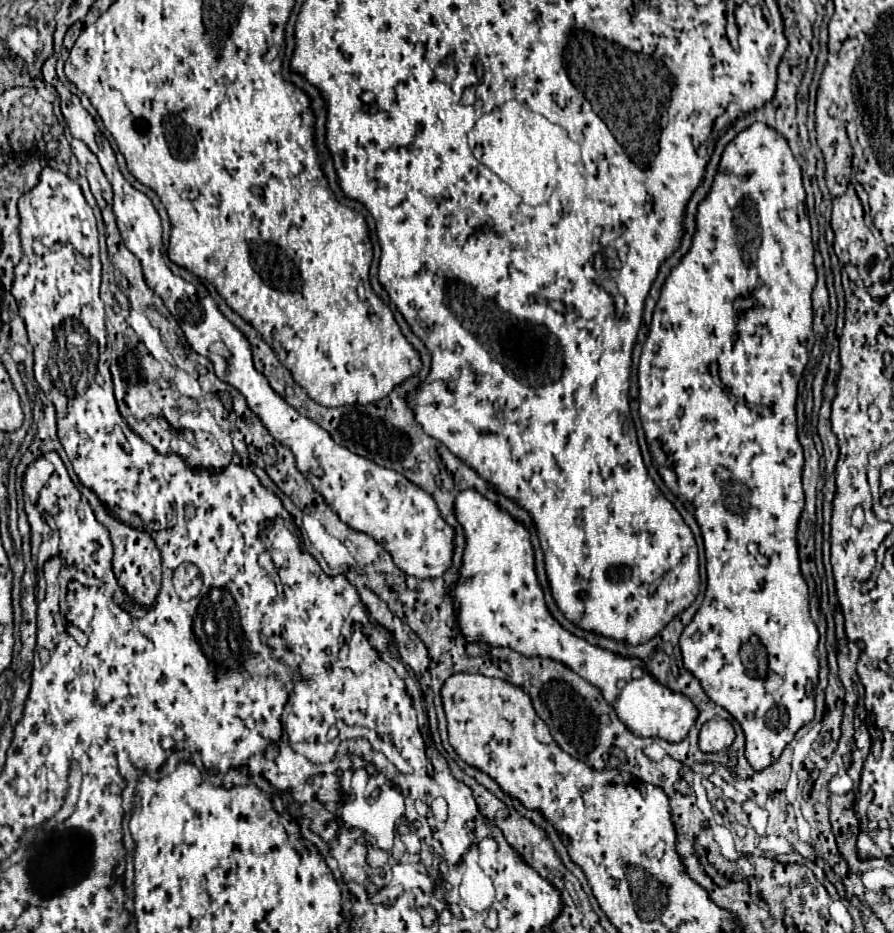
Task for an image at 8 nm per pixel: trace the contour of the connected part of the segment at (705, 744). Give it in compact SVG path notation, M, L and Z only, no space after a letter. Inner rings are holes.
M714 718L708 720L700 730L700 750L702 752L720 752L726 750L734 742L734 728L728 720Z

